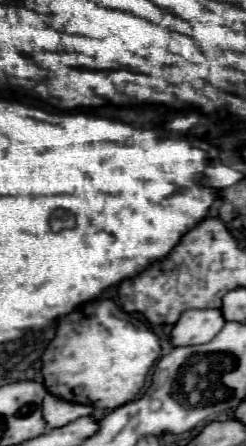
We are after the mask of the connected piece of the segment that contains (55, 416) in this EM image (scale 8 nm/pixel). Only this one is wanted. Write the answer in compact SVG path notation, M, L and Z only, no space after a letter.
M46 395L42 411L44 411L44 419L48 421L48 427L62 427L78 417L94 415L94 409L90 405L76 405L76 403L60 401L58 397L52 397L52 395Z

